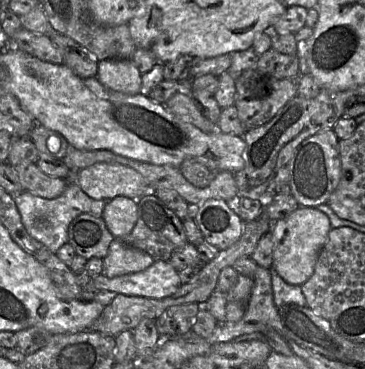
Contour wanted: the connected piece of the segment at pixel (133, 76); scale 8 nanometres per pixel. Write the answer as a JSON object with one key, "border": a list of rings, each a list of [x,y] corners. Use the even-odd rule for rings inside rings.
{"border":[[[131,59],[98,61],[97,78],[107,89],[128,95],[140,93],[142,73]]]}

